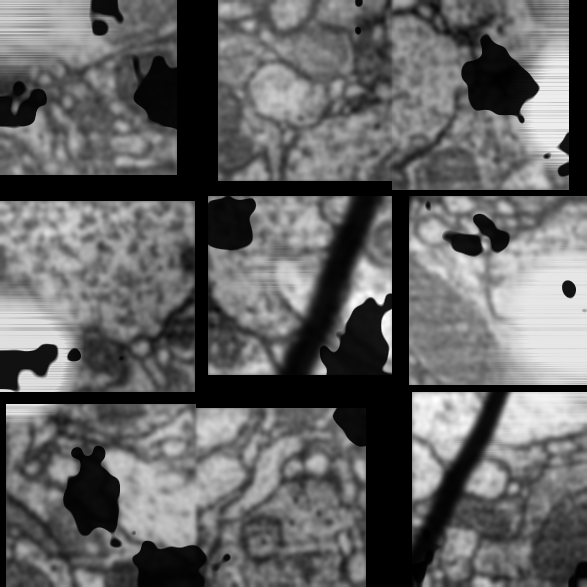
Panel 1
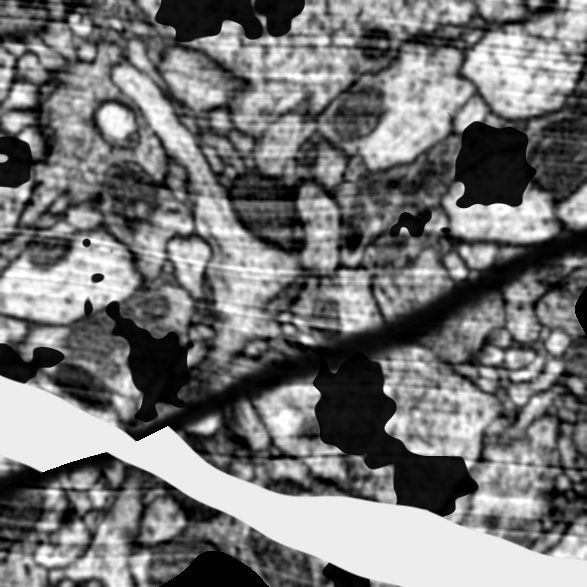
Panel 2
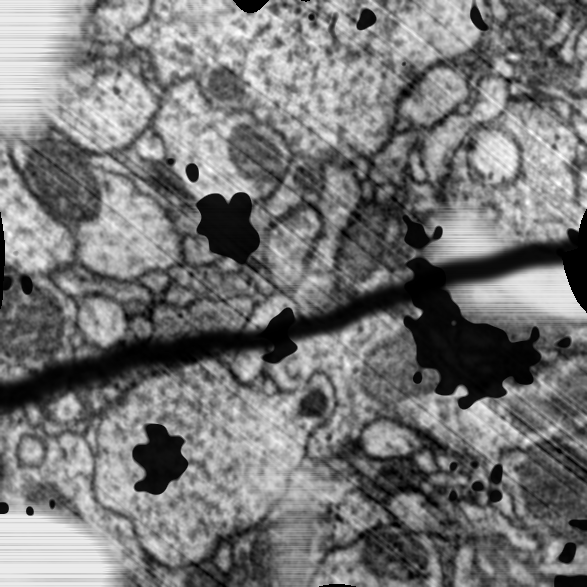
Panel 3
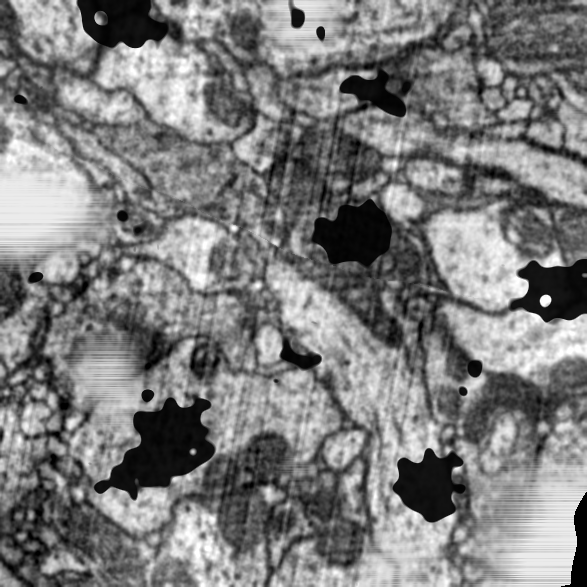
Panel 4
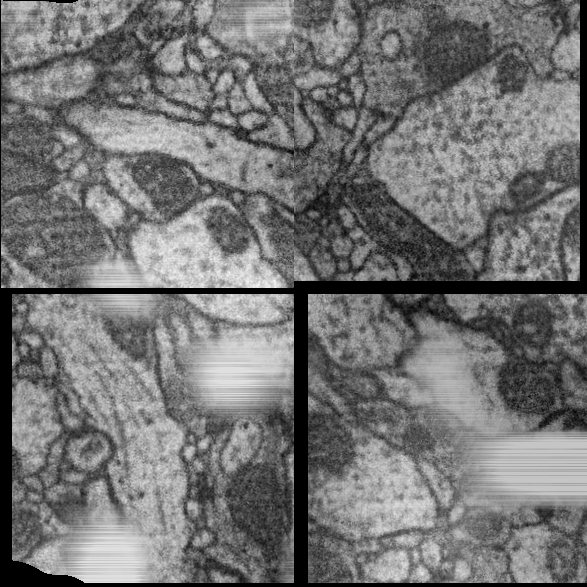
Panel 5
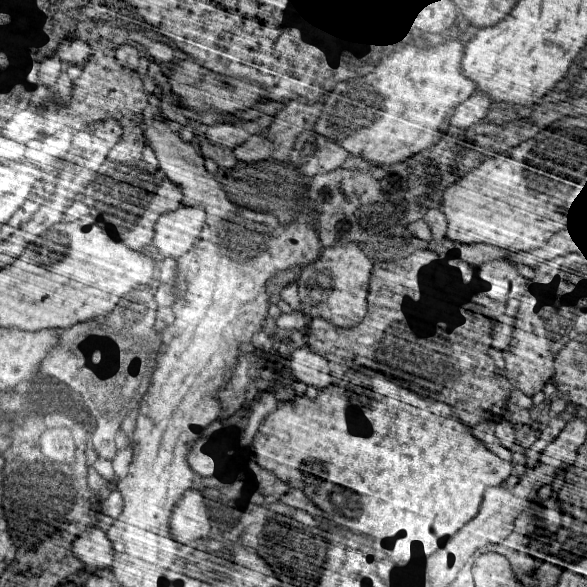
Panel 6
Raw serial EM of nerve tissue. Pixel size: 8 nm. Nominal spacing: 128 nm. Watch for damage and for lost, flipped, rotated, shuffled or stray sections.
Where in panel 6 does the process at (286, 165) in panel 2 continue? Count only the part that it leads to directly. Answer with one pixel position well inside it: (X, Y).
(297, 116)

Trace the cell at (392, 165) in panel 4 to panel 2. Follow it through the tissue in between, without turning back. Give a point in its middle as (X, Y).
(245, 144)

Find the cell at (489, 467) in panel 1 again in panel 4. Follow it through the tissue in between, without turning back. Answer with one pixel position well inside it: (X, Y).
(61, 267)

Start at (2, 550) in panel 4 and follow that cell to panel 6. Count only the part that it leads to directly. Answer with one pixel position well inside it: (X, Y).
(546, 577)

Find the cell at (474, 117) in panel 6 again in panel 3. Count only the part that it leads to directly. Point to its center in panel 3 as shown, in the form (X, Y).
(147, 145)

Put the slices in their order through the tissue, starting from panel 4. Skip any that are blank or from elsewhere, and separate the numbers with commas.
4, 5, 6, 2, 3, 1

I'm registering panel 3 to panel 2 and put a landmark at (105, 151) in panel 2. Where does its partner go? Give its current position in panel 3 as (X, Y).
(505, 186)

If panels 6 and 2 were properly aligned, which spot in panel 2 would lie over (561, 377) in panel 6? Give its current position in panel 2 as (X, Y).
(558, 317)

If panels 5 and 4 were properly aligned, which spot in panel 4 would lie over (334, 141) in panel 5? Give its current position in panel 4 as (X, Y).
(28, 440)

